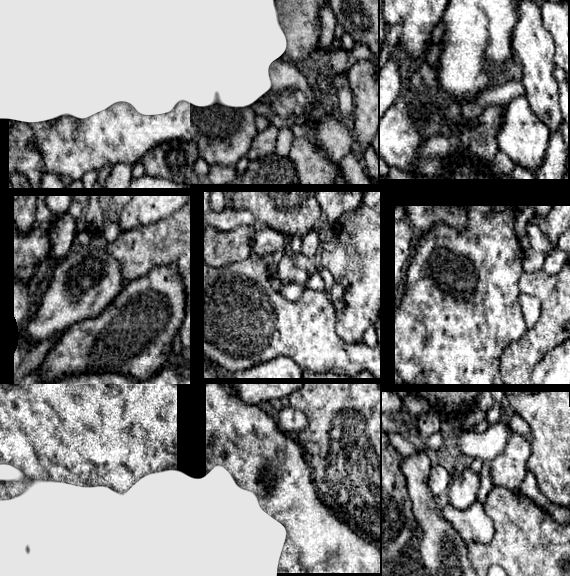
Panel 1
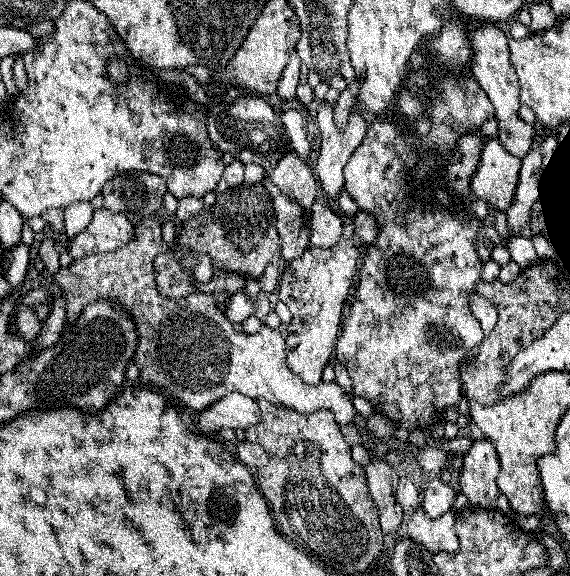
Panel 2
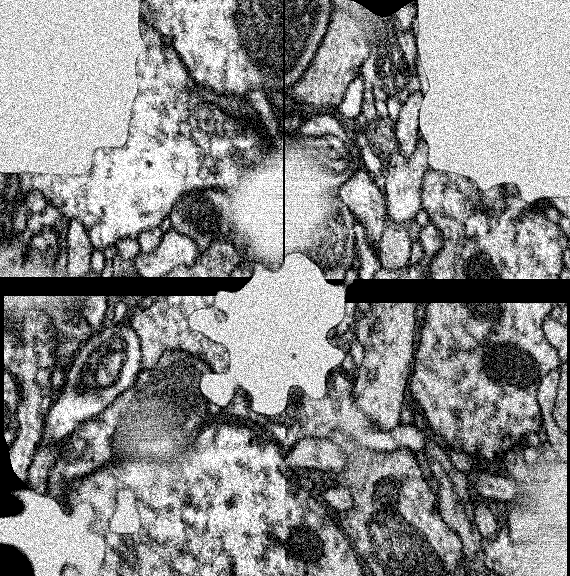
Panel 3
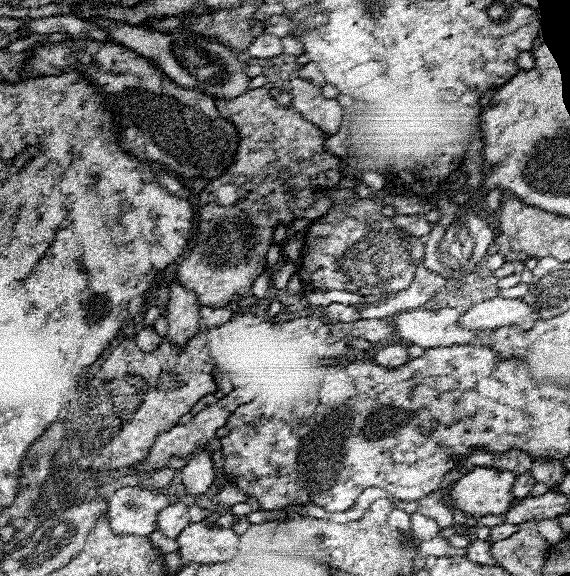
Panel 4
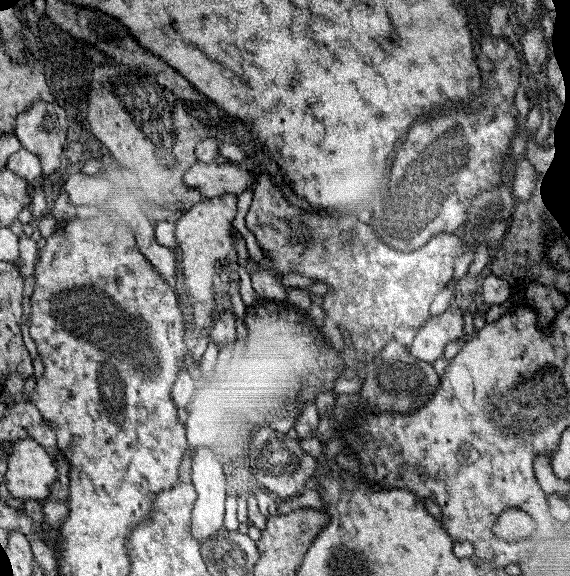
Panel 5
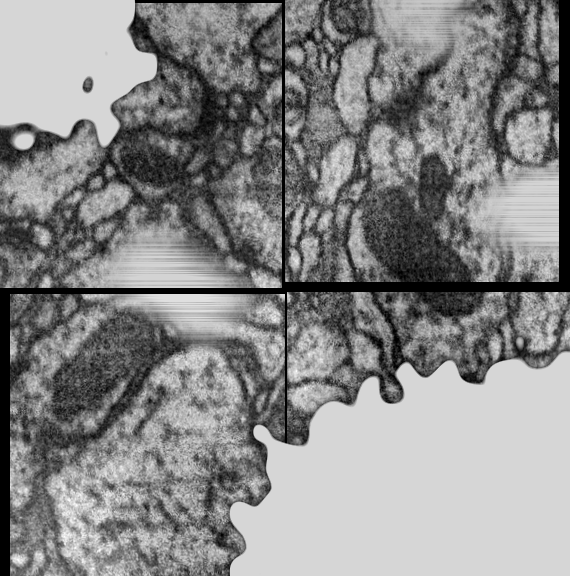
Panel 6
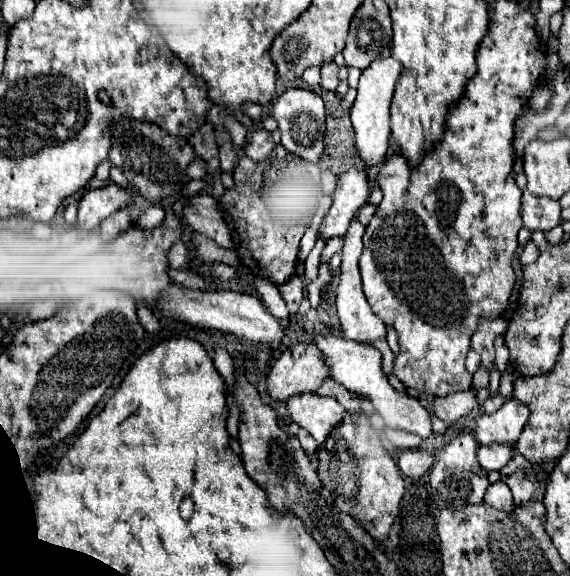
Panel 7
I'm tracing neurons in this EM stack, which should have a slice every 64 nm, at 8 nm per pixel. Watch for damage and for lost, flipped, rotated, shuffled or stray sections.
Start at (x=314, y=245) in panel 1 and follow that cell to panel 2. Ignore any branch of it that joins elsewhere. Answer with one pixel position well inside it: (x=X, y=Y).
(x=268, y=284)

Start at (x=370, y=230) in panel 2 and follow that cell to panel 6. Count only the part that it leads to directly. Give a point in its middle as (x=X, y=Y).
(x=358, y=187)

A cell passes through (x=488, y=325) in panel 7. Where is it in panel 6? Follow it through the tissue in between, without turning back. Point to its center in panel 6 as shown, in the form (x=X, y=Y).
(x=495, y=341)

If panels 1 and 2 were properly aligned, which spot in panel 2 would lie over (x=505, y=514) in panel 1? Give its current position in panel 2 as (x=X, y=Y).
(x=474, y=530)

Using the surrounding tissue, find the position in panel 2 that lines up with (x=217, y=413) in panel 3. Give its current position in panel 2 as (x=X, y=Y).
(x=133, y=375)

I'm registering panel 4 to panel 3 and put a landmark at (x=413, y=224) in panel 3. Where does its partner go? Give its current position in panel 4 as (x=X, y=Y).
(x=408, y=343)

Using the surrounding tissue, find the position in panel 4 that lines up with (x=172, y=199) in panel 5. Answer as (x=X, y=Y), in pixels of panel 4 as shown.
(x=201, y=374)

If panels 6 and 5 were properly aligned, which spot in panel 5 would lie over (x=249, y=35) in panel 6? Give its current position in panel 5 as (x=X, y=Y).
(x=328, y=525)

